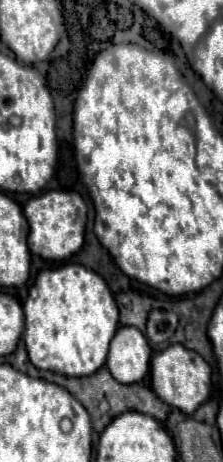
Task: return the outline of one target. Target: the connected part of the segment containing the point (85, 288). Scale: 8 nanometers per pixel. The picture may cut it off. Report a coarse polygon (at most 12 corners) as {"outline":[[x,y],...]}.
{"outline":[[39,271],[23,303],[39,369],[83,377],[117,331],[107,283]]}

